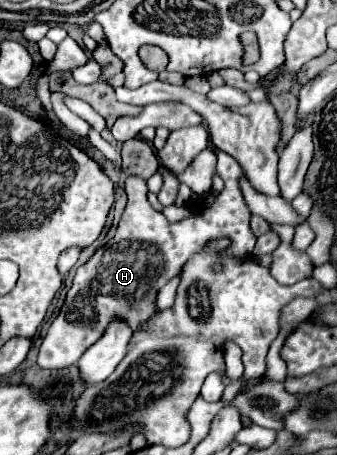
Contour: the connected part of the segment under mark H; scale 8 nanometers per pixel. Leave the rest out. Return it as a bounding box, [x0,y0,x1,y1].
[38,152,256,370]

